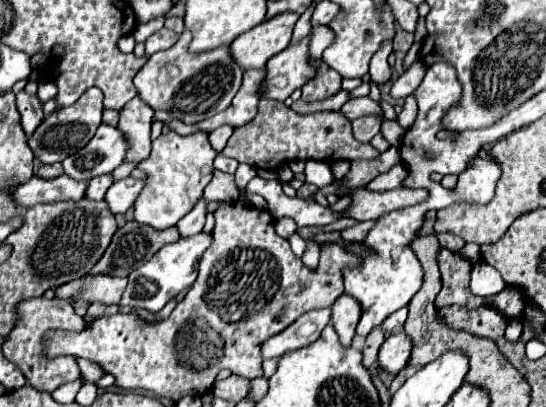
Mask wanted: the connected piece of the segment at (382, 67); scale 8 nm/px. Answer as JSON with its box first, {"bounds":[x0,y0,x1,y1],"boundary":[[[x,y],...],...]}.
{"bounds":[369,41,393,85],"boundary":[[[385,41],[379,51],[371,57],[371,67],[369,67],[369,75],[371,75],[371,81],[375,81],[377,85],[379,83],[385,83],[389,77],[391,77],[391,67],[387,63],[387,57],[391,55],[393,51],[393,41]]]}

